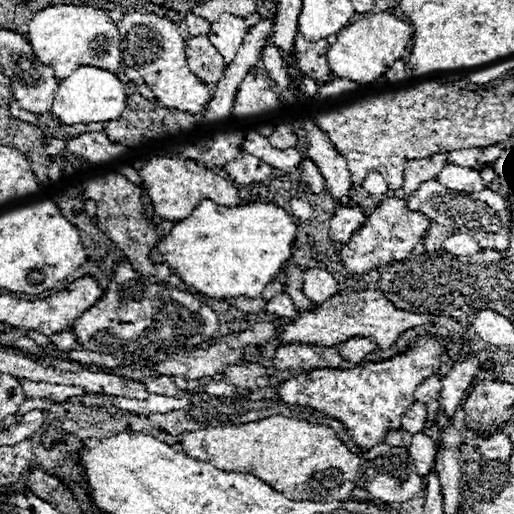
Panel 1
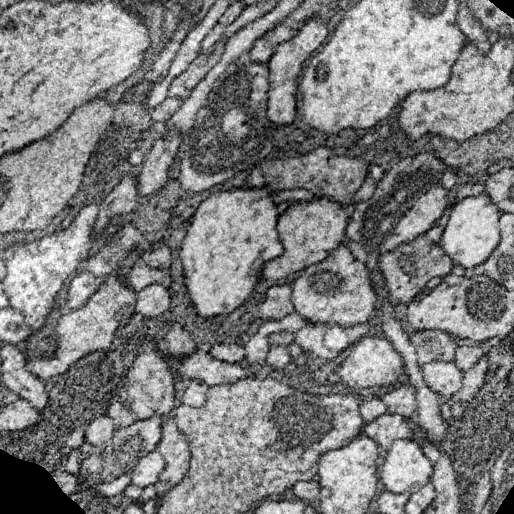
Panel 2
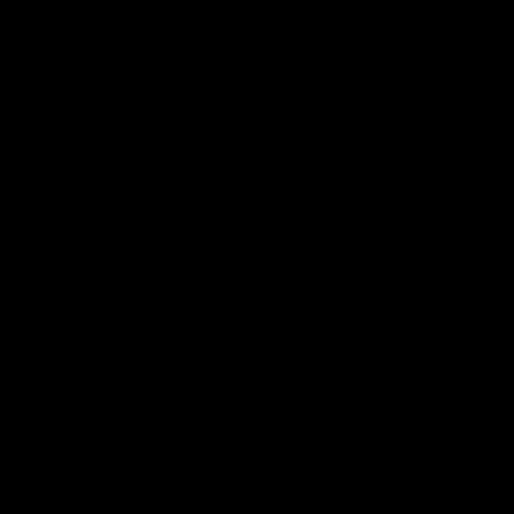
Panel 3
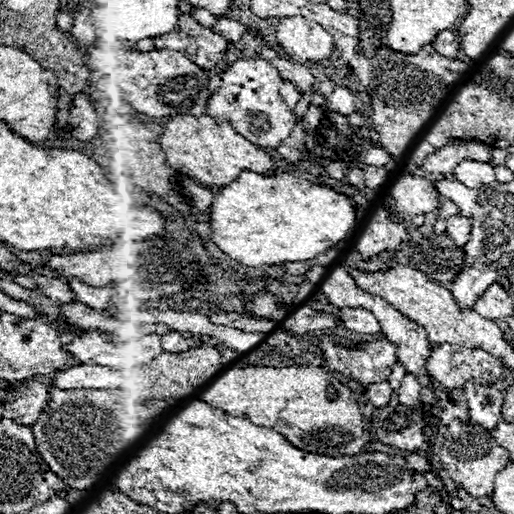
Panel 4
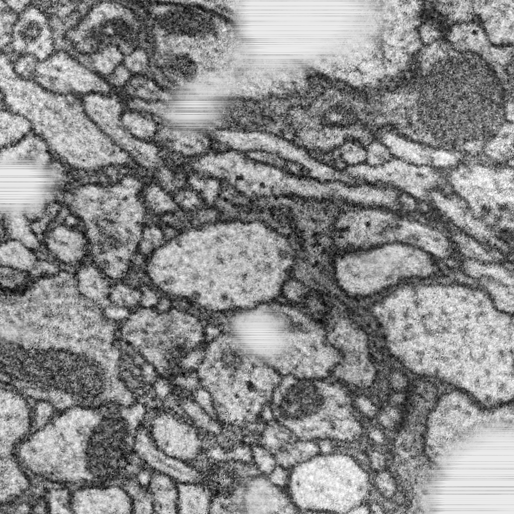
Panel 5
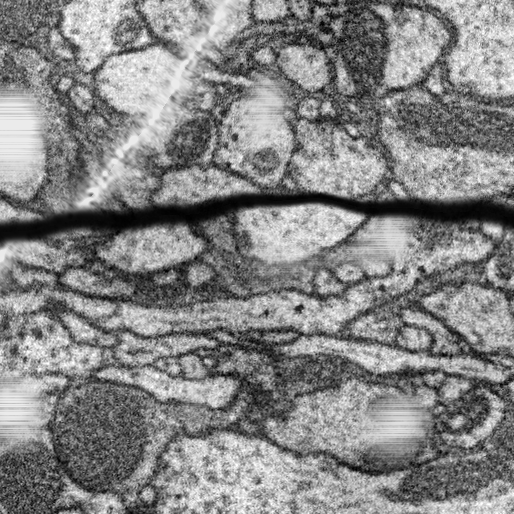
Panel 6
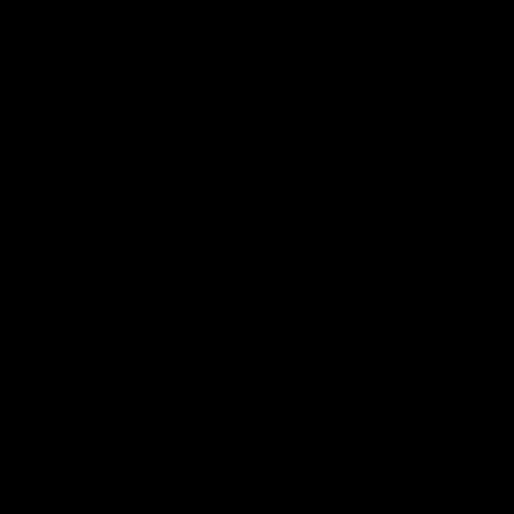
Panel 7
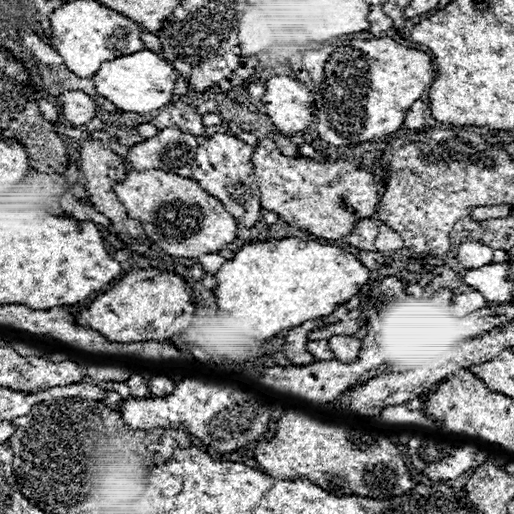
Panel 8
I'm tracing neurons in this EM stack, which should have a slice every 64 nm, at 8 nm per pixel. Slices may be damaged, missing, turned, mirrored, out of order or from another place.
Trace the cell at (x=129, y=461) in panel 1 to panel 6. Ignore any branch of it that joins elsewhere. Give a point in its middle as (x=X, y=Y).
(x=233, y=491)

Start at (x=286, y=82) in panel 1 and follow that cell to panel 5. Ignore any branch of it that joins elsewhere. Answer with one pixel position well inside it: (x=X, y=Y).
(x=164, y=488)

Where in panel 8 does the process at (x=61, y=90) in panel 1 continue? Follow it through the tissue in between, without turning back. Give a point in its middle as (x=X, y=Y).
(x=141, y=83)

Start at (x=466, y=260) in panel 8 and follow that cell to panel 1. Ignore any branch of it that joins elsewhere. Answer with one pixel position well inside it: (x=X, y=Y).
(x=456, y=178)

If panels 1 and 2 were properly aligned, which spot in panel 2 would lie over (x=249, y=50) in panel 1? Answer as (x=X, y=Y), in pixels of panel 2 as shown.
(x=420, y=385)

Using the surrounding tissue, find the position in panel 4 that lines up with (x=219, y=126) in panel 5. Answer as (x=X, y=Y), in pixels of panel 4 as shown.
(x=291, y=337)

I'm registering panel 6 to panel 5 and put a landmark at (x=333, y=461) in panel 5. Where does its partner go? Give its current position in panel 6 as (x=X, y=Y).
(x=134, y=105)

